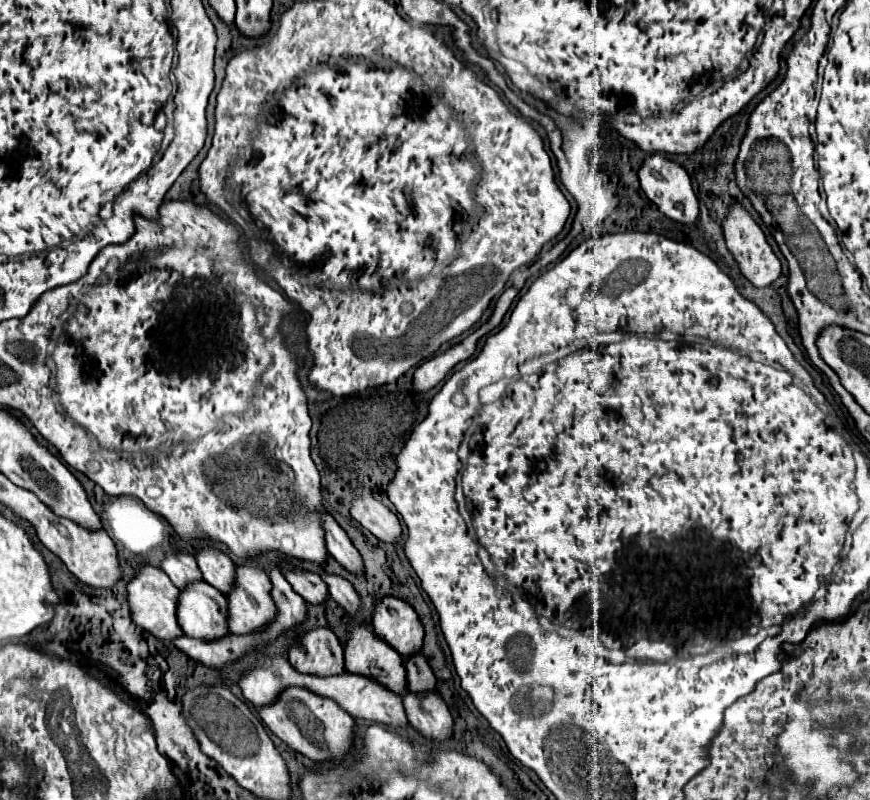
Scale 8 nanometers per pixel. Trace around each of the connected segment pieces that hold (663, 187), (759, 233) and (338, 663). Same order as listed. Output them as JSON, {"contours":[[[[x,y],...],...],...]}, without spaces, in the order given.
{"contours":[[[[655,152],[655,154],[651,154],[643,160],[643,164],[637,170],[637,176],[639,176],[641,188],[647,194],[647,198],[651,202],[655,202],[665,216],[669,216],[677,222],[683,222],[683,224],[695,224],[697,222],[697,214],[699,214],[697,196],[691,190],[689,174],[677,162],[673,162],[667,156]]],[[[733,202],[729,204],[727,208],[727,216],[723,218],[723,238],[725,238],[725,244],[727,244],[727,250],[731,252],[733,260],[739,264],[739,270],[741,274],[757,288],[765,288],[769,284],[773,284],[779,276],[781,276],[781,262],[779,258],[775,256],[773,248],[769,246],[761,226],[753,220],[753,216],[743,208],[741,202]]],[[[317,626],[299,634],[299,642],[289,646],[287,658],[299,672],[331,676],[343,672],[341,642],[329,626]]]]}

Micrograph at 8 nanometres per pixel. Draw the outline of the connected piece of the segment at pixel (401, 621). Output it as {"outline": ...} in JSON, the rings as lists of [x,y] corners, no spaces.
{"outline":[[[383,596],[375,602],[373,610],[373,630],[389,642],[401,656],[409,650],[421,650],[423,644],[423,626],[415,610],[393,596]]]}

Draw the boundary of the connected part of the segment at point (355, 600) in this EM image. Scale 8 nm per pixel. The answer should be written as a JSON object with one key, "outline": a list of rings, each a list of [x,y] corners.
{"outline":[[[323,574],[323,582],[327,584],[331,598],[337,604],[341,604],[347,610],[347,614],[355,614],[359,610],[361,602],[359,602],[359,596],[349,580],[345,580],[337,574]]]}

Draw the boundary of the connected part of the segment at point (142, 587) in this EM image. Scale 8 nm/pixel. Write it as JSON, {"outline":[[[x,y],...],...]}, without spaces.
{"outline":[[[149,564],[141,566],[139,572],[127,582],[127,602],[131,608],[133,622],[161,640],[173,640],[181,632],[175,616],[177,594],[179,594],[179,588],[173,586],[173,582],[169,582],[169,578],[161,574],[161,570]]]}

